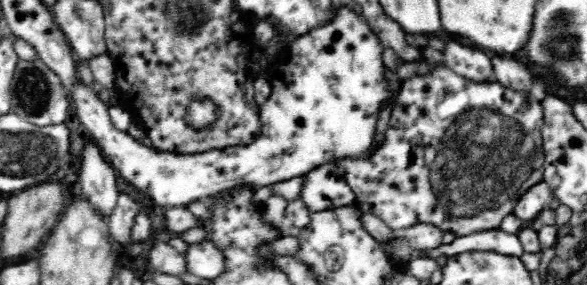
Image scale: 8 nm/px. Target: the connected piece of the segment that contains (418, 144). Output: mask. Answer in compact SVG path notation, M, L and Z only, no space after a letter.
M444 64L434 66L434 72L424 76L413 76L402 81L397 107L392 109L389 129L385 131L382 143L378 143L375 150L365 152L357 161L337 162L347 172L347 184L355 192L357 206L363 213L370 213L382 219L391 229L404 230L415 224L431 224L445 232L453 233L455 237L465 237L481 231L497 229L501 219L513 213L520 197L538 183L544 182L544 155L542 127L544 124L541 109L540 94L523 94L503 87L499 82L474 82L451 71Z

